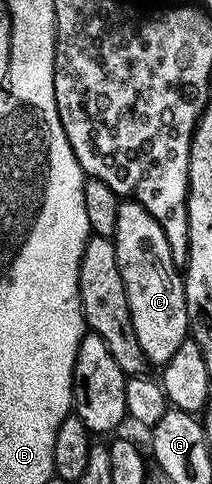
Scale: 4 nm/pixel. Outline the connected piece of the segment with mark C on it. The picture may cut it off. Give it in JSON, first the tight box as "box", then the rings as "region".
{"box":[112,198,190,365],"region":[[[132,198],[123,199],[118,205],[112,239],[116,266],[120,266],[120,278],[124,278],[124,294],[128,298],[128,314],[132,314],[136,342],[140,342],[140,350],[144,350],[151,365],[167,364],[190,331],[186,285],[180,265],[172,258],[172,250],[168,250],[168,238],[164,238],[160,222]]]}

